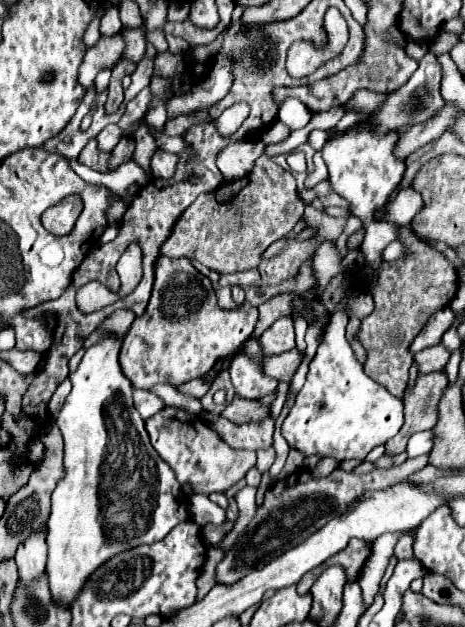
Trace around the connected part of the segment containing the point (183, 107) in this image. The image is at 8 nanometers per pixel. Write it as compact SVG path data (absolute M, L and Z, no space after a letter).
M221 50L215 56L209 76L201 84L195 84L195 88L189 94L171 98L167 102L167 116L197 112L201 108L213 106L229 92L229 88L233 86L233 78L235 78L233 76L233 60L227 52Z

